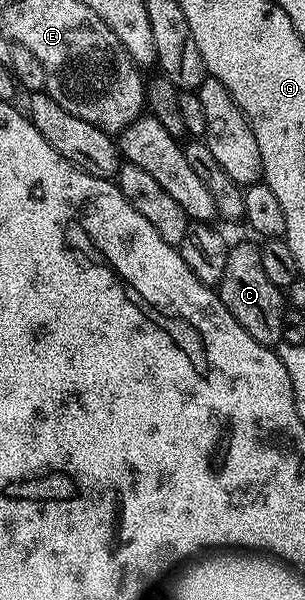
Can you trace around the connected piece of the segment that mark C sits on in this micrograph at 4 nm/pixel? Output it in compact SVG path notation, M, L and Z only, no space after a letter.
M238 242L230 246L228 260L224 263L224 276L220 276L220 284L216 288L224 308L236 316L240 328L252 336L252 340L261 346L277 347L282 342L284 332L284 316L288 303L283 291L264 273L260 252L255 243Z

